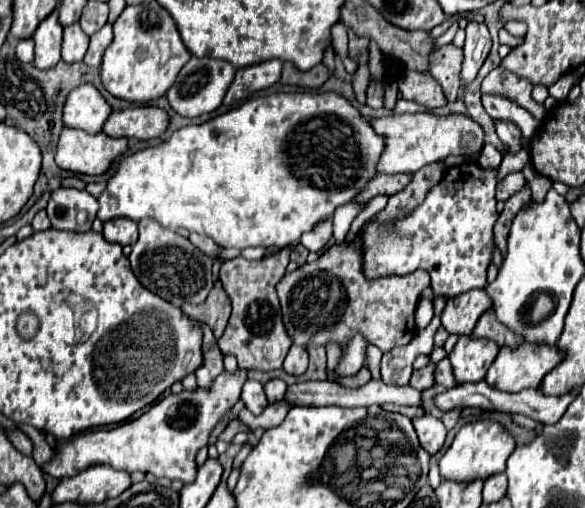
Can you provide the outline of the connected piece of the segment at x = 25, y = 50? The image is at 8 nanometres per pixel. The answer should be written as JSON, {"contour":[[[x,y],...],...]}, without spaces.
{"contour":[[[28,38],[28,40],[18,40],[18,44],[16,44],[16,58],[18,58],[20,62],[32,62],[32,56],[34,56],[32,38]]]}

